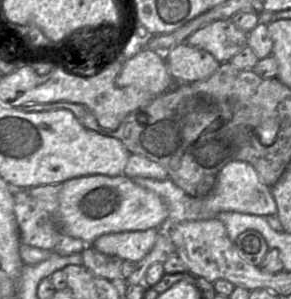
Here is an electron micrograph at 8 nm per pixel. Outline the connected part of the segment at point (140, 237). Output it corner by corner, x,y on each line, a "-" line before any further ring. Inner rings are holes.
160,228
125,231
99,236
90,245
101,253
134,262
142,259
154,246

